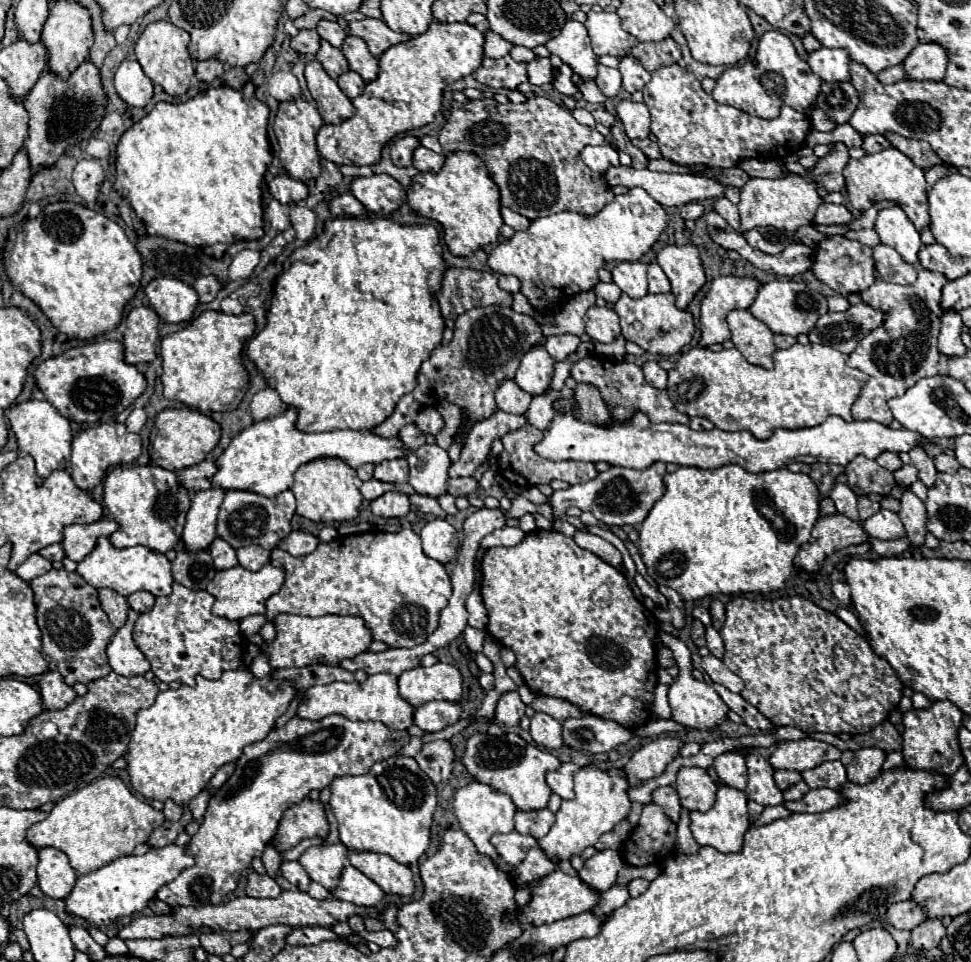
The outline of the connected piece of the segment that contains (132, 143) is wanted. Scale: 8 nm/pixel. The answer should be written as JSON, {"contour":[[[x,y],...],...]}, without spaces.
{"contour":[[[218,87],[218,89],[208,89],[198,93],[196,97],[184,101],[184,103],[156,103],[154,109],[140,119],[138,123],[134,123],[118,141],[116,147],[116,181],[114,187],[116,191],[128,199],[128,203],[132,205],[134,213],[138,215],[138,219],[144,221],[148,235],[160,235],[166,239],[174,239],[186,245],[214,245],[214,243],[236,243],[236,241],[250,241],[250,239],[260,239],[264,235],[264,219],[262,205],[262,184],[264,181],[264,173],[272,161],[270,155],[270,143],[268,143],[268,135],[266,135],[266,127],[268,127],[268,117],[270,117],[270,109],[258,101],[256,97],[246,99],[240,91],[232,89],[232,87]]]}

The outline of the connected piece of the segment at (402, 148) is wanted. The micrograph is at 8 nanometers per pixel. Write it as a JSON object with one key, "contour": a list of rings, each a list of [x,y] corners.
{"contour":[[[404,135],[404,137],[394,139],[390,145],[390,157],[392,157],[394,165],[410,167],[412,165],[412,153],[418,145],[420,145],[418,137],[412,137],[412,135]]]}

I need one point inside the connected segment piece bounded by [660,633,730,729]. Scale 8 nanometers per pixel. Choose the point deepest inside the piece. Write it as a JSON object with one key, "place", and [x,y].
{"place":[694,703]}

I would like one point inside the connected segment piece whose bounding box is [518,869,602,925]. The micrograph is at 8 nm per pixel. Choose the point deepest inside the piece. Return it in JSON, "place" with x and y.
{"place":[559,895]}

